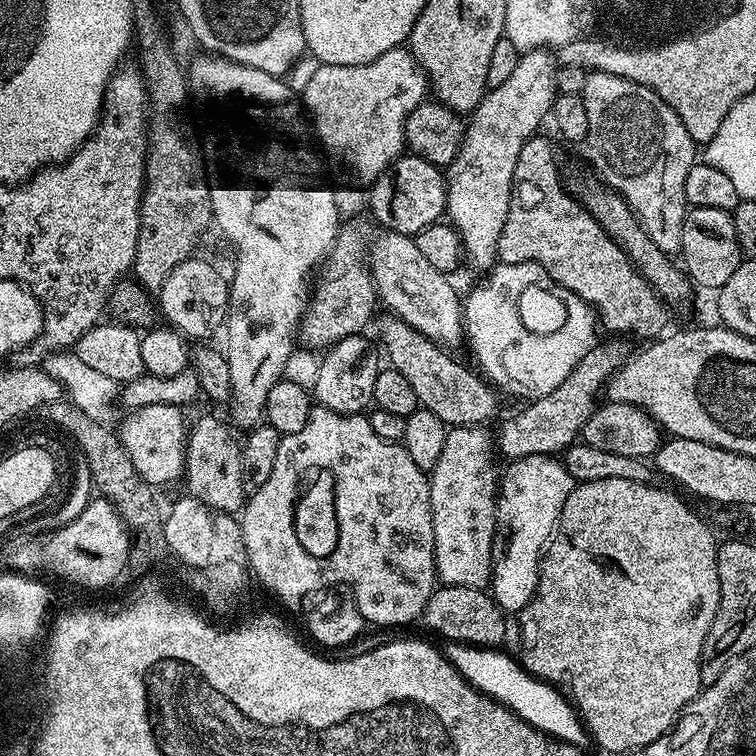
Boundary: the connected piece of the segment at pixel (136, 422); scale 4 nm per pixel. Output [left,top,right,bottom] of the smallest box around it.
[118,406,186,486]

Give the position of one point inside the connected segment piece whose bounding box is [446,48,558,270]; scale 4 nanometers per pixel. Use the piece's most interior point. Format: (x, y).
(480, 177)

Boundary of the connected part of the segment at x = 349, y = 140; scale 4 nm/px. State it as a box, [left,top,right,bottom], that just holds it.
[302,46,429,186]

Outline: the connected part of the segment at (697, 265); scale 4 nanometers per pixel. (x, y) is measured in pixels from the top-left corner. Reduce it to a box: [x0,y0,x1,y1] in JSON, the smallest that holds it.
[678,207,742,290]

